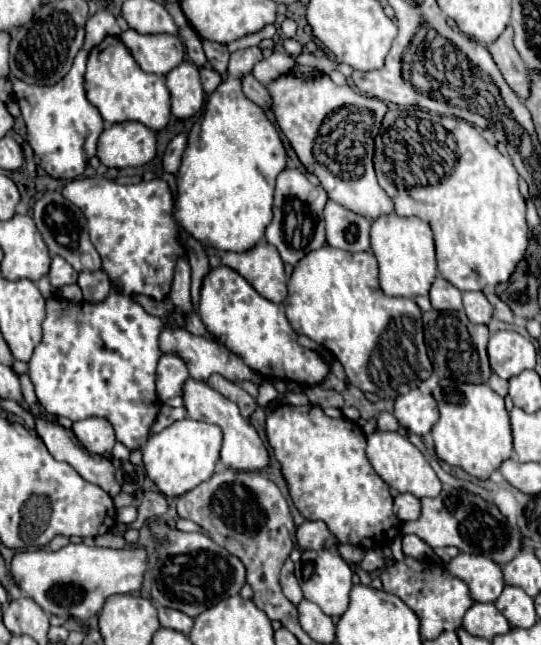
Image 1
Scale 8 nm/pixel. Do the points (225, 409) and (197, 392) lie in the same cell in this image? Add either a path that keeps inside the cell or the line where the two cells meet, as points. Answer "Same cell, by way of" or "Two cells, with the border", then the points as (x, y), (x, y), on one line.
Same cell, by way of (207, 400)

